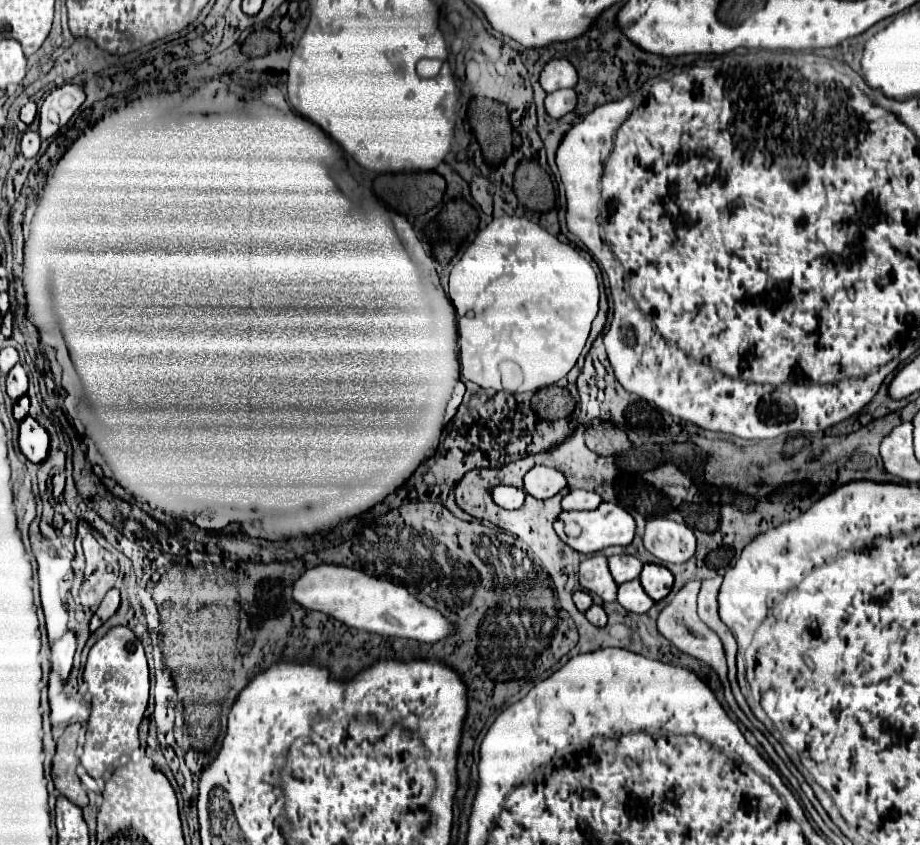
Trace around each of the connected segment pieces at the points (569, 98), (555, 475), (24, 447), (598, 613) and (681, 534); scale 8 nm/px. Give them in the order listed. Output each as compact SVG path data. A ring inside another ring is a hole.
M557 90L547 94L545 98L545 110L551 118L561 118L569 112L573 112L577 106L577 94L575 90Z
M533 466L525 474L525 492L533 498L539 498L539 500L553 498L565 486L567 486L567 478L557 468Z
M31 416L19 424L19 448L35 464L43 462L49 448L49 434Z
M591 606L587 612L585 612L585 618L593 624L593 626L605 626L607 624L607 614L601 606Z
M655 518L647 522L643 544L661 562L683 564L689 558L693 558L697 538L693 530L685 524L663 522L663 518Z

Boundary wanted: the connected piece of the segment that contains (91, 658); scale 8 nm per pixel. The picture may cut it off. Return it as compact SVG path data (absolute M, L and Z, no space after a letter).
M127 626L111 628L89 650L83 680L91 692L91 718L81 764L89 776L101 778L121 756L139 748L137 728L149 700L149 666L141 640Z

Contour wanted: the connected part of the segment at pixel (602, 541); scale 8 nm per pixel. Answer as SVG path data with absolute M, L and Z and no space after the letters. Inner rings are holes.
M601 502L599 508L589 512L561 512L555 520L555 532L559 538L581 554L593 554L607 546L627 546L635 538L635 520L621 506Z

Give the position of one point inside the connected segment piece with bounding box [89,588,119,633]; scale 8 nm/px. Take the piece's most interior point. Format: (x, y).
(110, 603)

